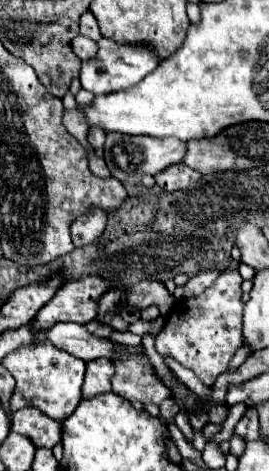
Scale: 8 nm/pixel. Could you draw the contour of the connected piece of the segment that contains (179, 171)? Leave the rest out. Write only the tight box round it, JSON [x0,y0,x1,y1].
[154,163,202,191]

